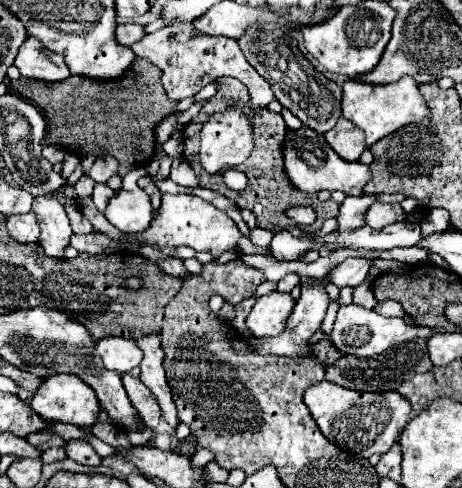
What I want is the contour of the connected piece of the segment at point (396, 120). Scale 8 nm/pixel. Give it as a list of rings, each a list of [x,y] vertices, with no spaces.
[[[401,77],[387,85],[367,85],[361,79],[347,79],[343,83],[343,117],[365,131],[369,147],[407,123],[419,123],[427,115],[429,107],[425,105],[413,77]]]

